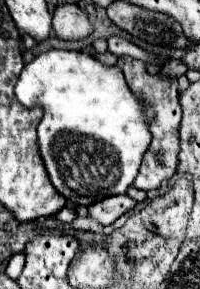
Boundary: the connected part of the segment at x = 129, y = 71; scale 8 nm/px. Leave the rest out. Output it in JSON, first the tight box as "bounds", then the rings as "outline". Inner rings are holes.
{"bounds":[117,56,181,190],"outline":[[[123,56],[117,62],[123,68],[123,74],[127,78],[129,88],[135,94],[143,94],[143,98],[155,108],[157,116],[151,122],[151,134],[153,134],[153,142],[147,148],[145,156],[143,156],[143,164],[139,170],[139,176],[135,178],[135,188],[139,190],[155,190],[159,188],[165,180],[169,180],[175,172],[177,172],[177,164],[179,164],[179,122],[181,122],[181,104],[179,104],[179,92],[177,92],[177,78],[175,76],[151,76],[145,70],[145,62],[137,60],[137,58],[129,58]]]}

